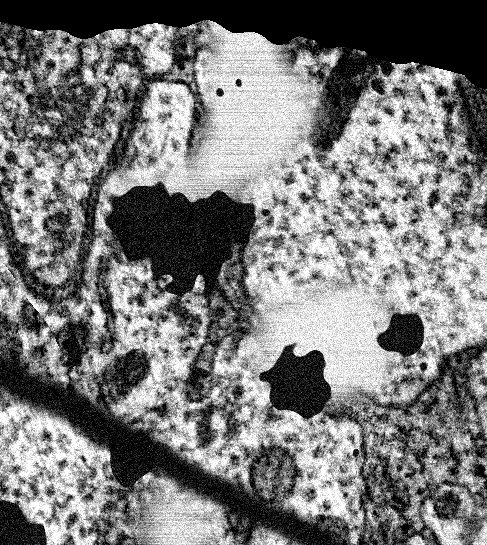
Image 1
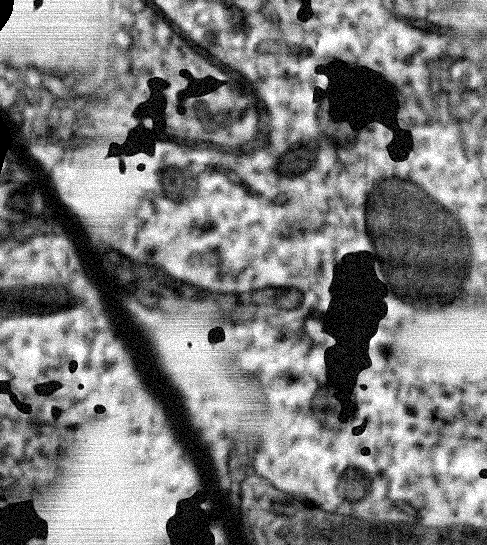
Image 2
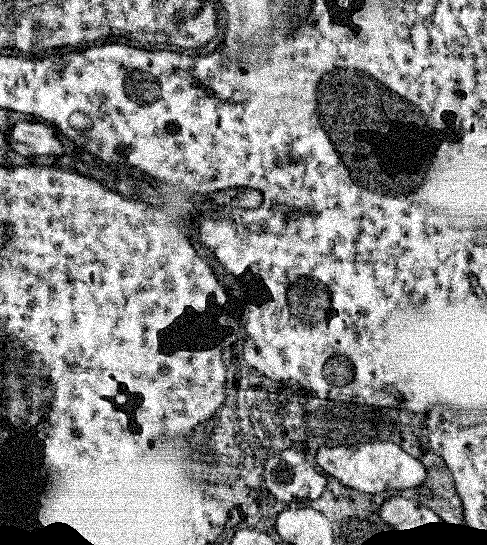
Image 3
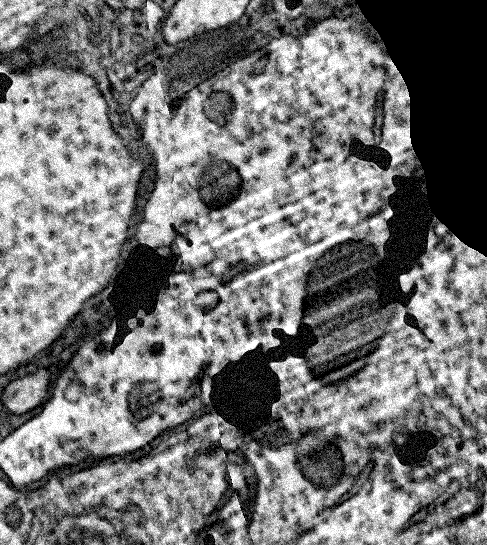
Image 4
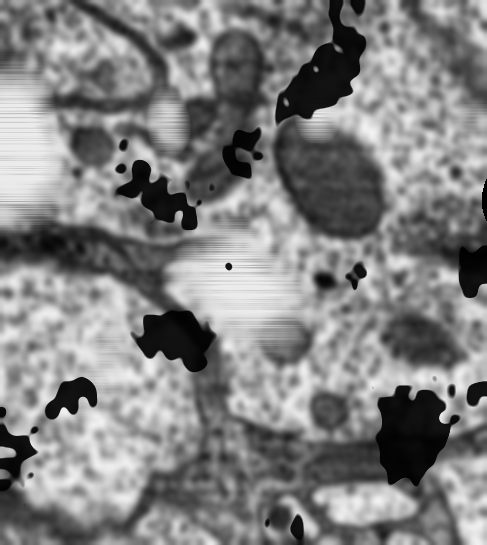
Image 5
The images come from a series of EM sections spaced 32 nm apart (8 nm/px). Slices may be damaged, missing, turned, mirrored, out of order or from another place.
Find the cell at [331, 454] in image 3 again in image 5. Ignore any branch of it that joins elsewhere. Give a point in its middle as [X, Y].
[364, 504]

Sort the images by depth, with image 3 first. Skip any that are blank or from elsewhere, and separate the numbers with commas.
3, 4, 2, 1, 5

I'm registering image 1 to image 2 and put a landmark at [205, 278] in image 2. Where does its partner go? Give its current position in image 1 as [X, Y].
[200, 310]

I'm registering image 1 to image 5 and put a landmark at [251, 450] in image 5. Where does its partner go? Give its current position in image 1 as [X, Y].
[388, 460]

